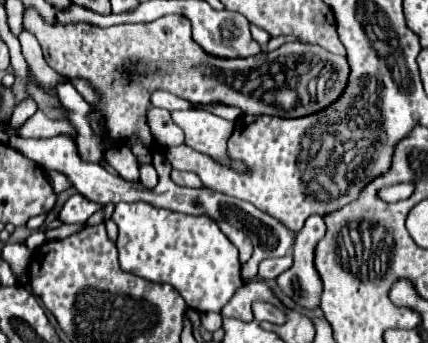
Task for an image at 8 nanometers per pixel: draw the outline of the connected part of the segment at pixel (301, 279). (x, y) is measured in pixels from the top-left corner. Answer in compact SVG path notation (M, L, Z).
M310 216L294 240L294 266L276 280L278 288L306 310L316 310L320 306L322 280L314 264L314 250L324 234L324 218Z

